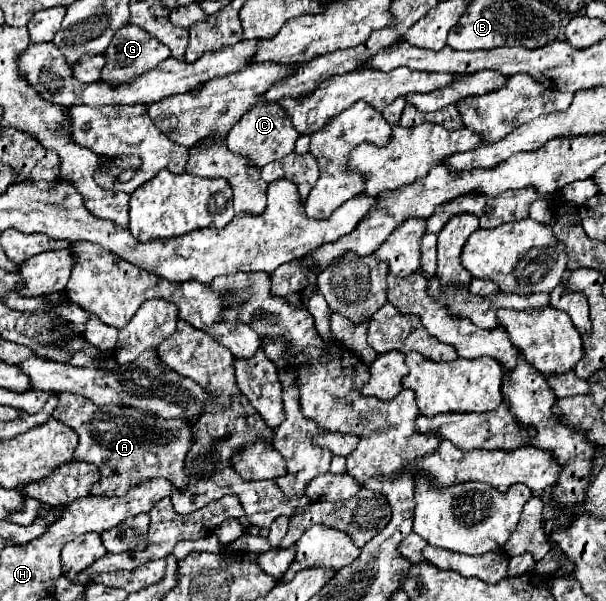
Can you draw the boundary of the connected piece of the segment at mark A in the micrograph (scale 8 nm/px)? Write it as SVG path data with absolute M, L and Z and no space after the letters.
M60 393L60 403L52 417L74 429L78 435L78 447L72 459L92 463L100 469L100 479L92 485L88 495L120 497L128 489L154 477L168 479L180 491L188 487L184 459L188 447L192 447L192 429L180 429L190 427L188 419L160 419L150 411L136 411L132 407L100 407L74 393Z

